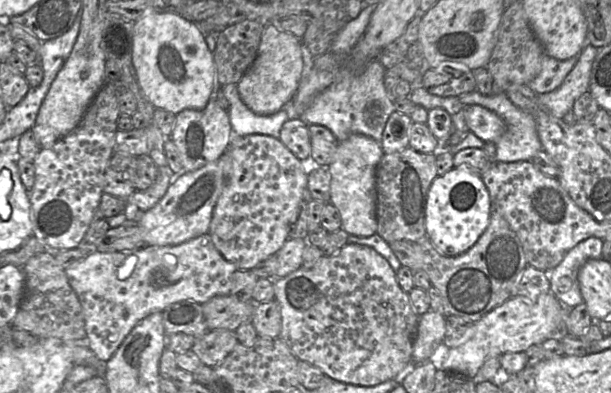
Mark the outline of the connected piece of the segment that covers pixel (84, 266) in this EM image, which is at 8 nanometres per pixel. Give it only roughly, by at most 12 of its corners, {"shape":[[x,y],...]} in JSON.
{"shape":[[209,233],[88,254],[65,273],[108,361],[145,317],[231,295]]}

